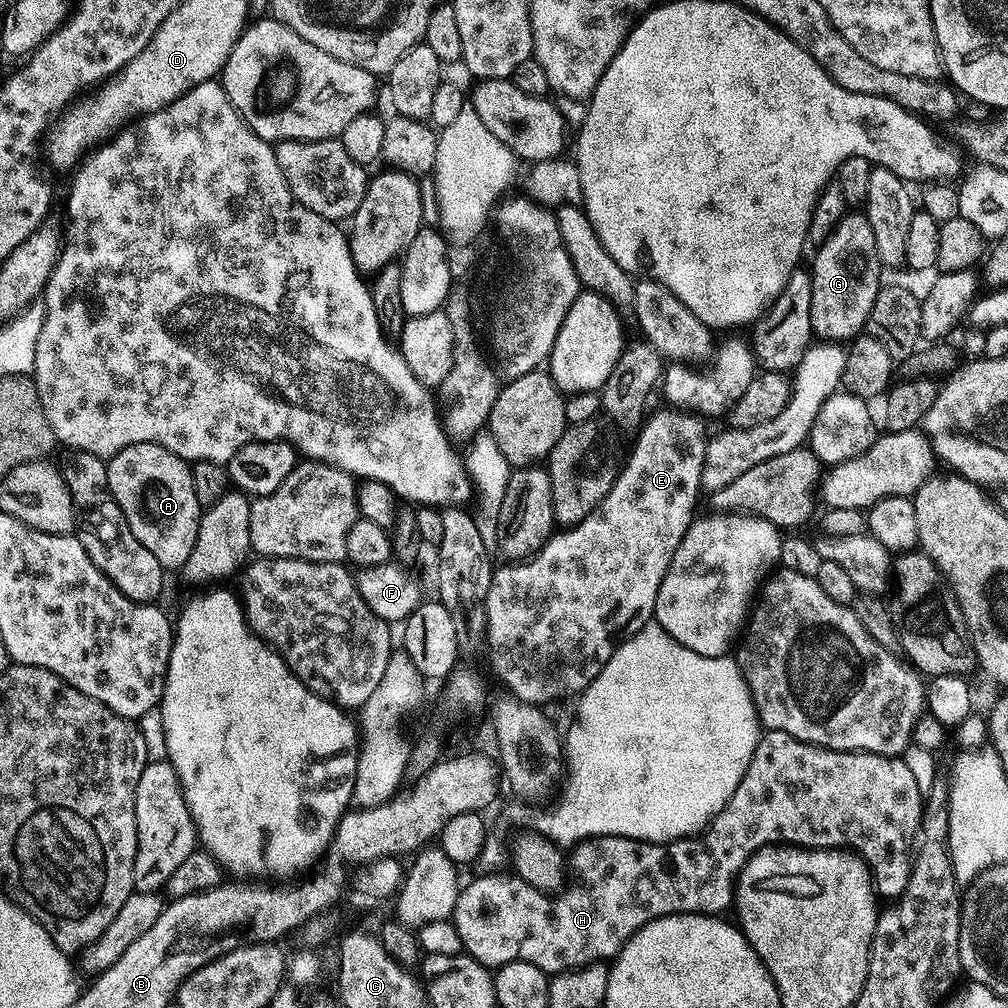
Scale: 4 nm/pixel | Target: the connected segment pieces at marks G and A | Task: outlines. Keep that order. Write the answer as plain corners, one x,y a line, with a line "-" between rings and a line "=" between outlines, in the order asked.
860,210
849,211
838,222
825,244
815,249
816,257
812,260
812,293
810,294
810,322
813,333
824,342
848,342
865,331
868,315
874,306
875,296
882,287
880,271
882,265
875,249
874,233
865,213
=
138,442
116,452
107,461
108,490
122,510
134,538
158,558
165,570
183,569
198,538
202,509
194,494
189,461
176,456
166,446

